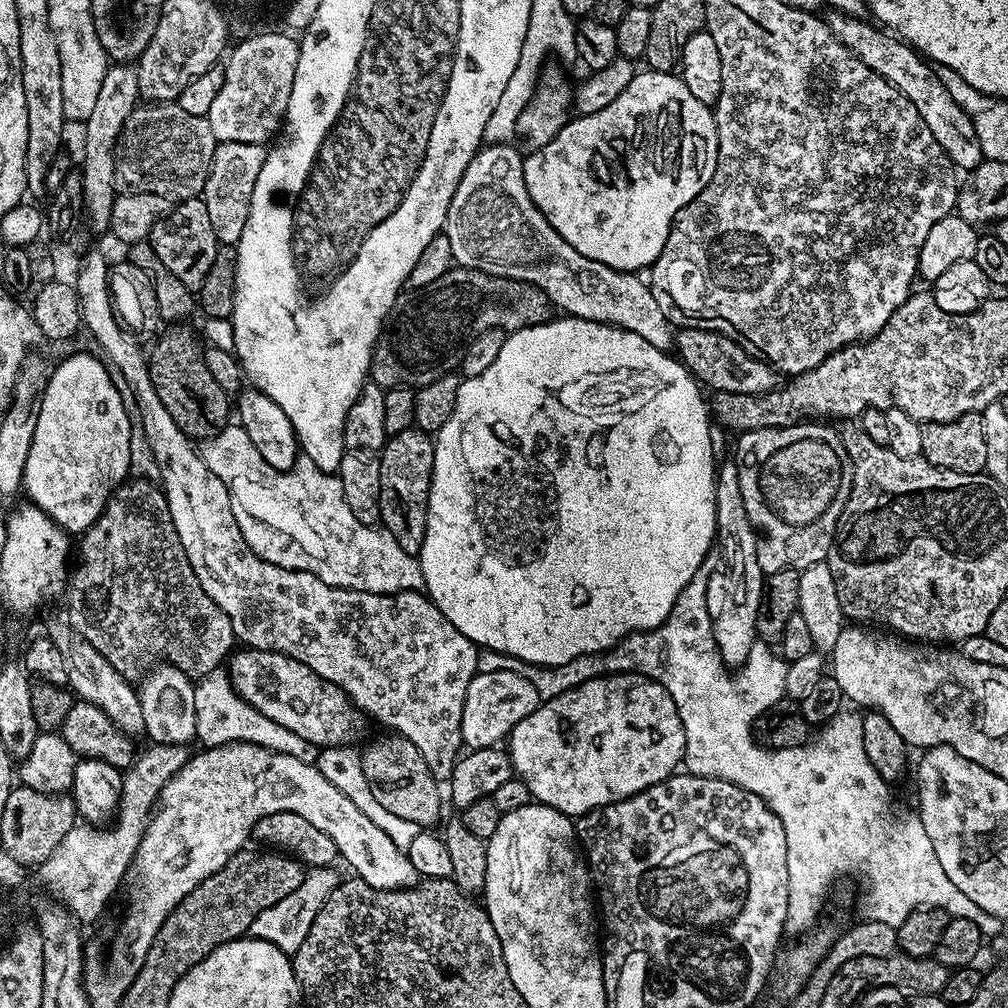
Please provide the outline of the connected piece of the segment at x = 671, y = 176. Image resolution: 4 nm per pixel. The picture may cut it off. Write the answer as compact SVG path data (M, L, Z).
M640 70L630 82L630 86L626 86L626 90L622 90L622 94L618 94L618 98L610 102L610 106L602 106L602 110L589 116L577 115L569 119L568 123L562 126L562 130L558 130L558 134L554 134L554 138L546 142L546 146L542 146L538 152L527 153L524 156L524 181L534 206L538 206L546 222L550 222L550 226L554 226L556 233L566 238L566 242L570 242L570 246L574 246L578 254L594 262L602 262L606 266L616 268L619 272L636 274L641 271L639 268L647 269L660 257L678 210L682 210L708 185L716 169L717 158L718 134L713 109L707 104L698 102L698 98L694 98L694 94L686 90L684 81L679 75L671 72Z

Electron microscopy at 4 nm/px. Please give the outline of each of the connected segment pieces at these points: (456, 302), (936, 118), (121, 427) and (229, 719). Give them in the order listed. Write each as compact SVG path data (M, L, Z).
M453 266L446 274L442 274L442 278L438 278L438 282L430 282L430 286L426 286L422 291L417 294L415 291L405 291L394 302L394 306L388 309L388 318L386 327L376 340L376 345L372 351L372 361L368 367L368 375L371 383L377 384L380 388L385 390L390 388L406 388L409 387L413 390L419 390L422 386L426 386L430 382L434 382L434 378L442 378L447 372L456 372L458 368L458 353L461 351L462 342L467 341L473 336L477 336L482 330L487 328L501 328L504 333L517 332L523 328L530 326L538 326L539 324L546 324L549 320L553 319L554 308L548 299L548 295L540 288L535 288L532 284L527 284L521 280L507 280L501 276L488 276L485 272L480 272L476 268L462 268Z
M829 11L826 23L835 36L848 47L874 74L886 78L886 82L893 84L922 114L926 126L930 126L930 134L934 134L934 142L942 146L942 150L953 165L960 170L971 170L980 165L984 159L984 152L980 149L980 143L976 141L970 118L965 112L956 106L954 98L946 90L941 73L927 59L921 57L920 53L911 44L904 43L895 35L889 34L883 27L875 23L867 24L867 19L858 16L846 16L843 12Z
M80 352L77 356L66 357L56 369L51 369L39 396L33 440L24 466L23 495L28 495L25 497L31 503L69 534L82 534L100 517L113 492L129 479L128 471L132 468L134 420L128 417L128 408L116 389L117 381L109 365L99 355L96 356Z
M224 674L205 676L194 686L195 730L197 741L203 747L216 747L231 743L245 743L260 745L271 752L290 754L307 764L317 758L318 750L315 745L309 744L293 731L278 726L277 723L265 718L237 695L230 679Z

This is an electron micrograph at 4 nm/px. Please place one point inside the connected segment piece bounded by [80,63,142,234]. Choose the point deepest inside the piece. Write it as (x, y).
(120, 95)

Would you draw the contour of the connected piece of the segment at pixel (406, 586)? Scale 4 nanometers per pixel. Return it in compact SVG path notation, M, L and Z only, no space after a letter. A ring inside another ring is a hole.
M236 422L229 423L212 439L203 441L202 455L206 466L214 470L218 478L222 478L230 494L230 506L234 510L238 530L242 530L242 538L246 538L250 550L254 550L254 554L266 562L290 570L309 572L330 586L355 592L391 596L393 592L423 589L424 575L419 559L406 554L406 550L394 542L394 534L384 527L363 524L354 518L354 514L350 514L339 475L319 472L306 458L297 459L295 466L288 472L274 470L274 466L270 466L270 462L266 462L266 458L254 450L250 434L246 434L246 430Z

